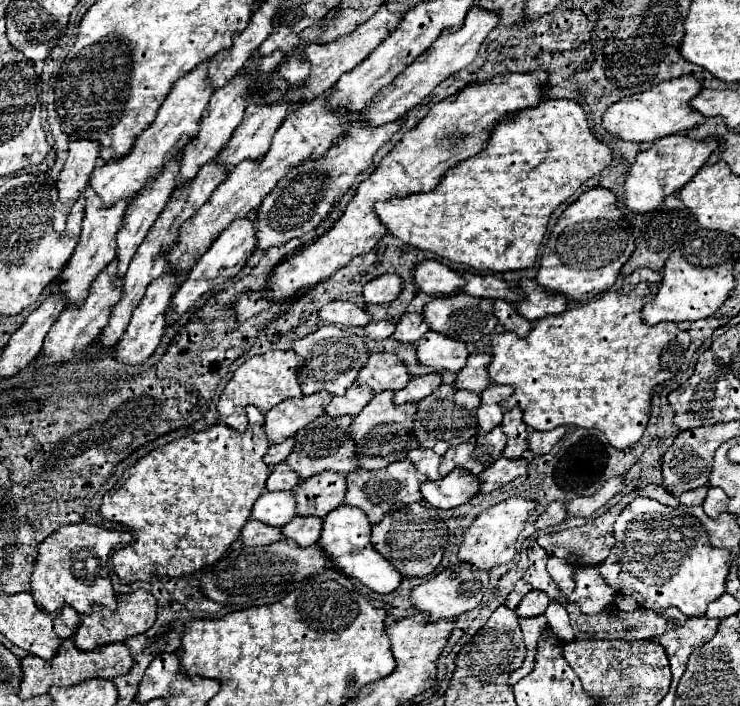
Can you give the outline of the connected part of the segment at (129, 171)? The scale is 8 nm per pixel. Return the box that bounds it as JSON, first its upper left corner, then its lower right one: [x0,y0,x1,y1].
[89,64,213,206]

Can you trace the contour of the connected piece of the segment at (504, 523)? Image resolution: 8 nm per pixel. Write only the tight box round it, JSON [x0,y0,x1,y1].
[459,496,537,570]

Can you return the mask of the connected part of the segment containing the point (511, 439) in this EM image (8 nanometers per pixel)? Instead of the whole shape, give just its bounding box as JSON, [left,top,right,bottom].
[501,408,529,458]

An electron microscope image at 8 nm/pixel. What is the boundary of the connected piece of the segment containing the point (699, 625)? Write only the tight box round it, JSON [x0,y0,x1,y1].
[653,616,719,690]

